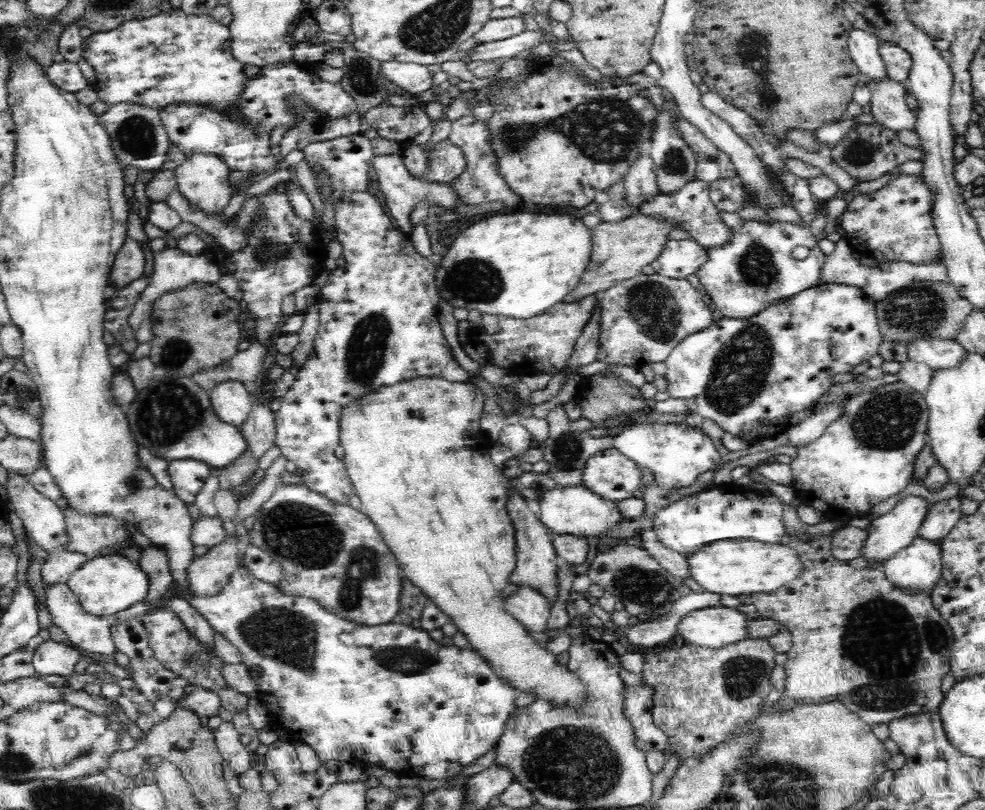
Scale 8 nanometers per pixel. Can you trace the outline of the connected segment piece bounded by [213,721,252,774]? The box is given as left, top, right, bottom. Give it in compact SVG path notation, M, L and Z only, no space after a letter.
M222 721L214 730L215 745L223 760L229 762L235 774L244 774L252 768L251 751L240 741L240 733L232 721Z

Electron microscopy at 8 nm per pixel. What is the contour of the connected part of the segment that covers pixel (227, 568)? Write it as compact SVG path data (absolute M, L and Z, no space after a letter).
M235 534L208 549L206 554L192 558L192 564L188 566L188 591L192 591L192 595L216 596L231 582L240 567L238 542Z

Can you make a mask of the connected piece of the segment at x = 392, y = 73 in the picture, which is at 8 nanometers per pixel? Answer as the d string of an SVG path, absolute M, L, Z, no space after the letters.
M392 60L382 62L380 72L392 86L398 86L411 95L419 96L422 92L435 88L430 70L421 64Z

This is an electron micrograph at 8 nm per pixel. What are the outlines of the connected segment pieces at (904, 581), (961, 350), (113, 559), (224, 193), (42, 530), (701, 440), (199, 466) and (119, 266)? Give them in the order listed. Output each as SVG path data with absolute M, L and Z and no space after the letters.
M919 534L883 565L890 583L902 589L928 592L940 581L942 551L939 541L920 538Z
M916 338L906 343L909 360L926 364L933 371L956 367L969 352L956 339Z
M108 554L95 556L80 566L70 576L67 586L86 613L104 618L106 613L114 615L144 601L149 592L150 580L134 559L121 557L121 554Z
M189 155L185 159L185 162L176 167L174 171L177 176L177 189L179 190L179 194L181 194L192 206L200 209L202 213L206 213L206 215L218 215L218 217L221 217L224 209L228 206L228 202L230 202L230 198L236 194L234 189L230 187L230 179L228 178L231 170L228 168L227 164L224 163L224 160L220 159L220 157L216 155Z
M8 471L7 494L11 502L10 504L22 519L29 536L40 548L49 553L64 549L64 544L68 542L68 533L65 532L64 511L56 506L55 501L40 494L25 479L25 475L18 472Z
M686 421L649 425L628 424L618 436L613 437L613 446L626 458L634 461L640 470L650 468L654 473L654 482L662 489L672 490L690 486L703 472L720 463L722 457L710 437L699 432L699 429L690 427Z
M196 459L168 461L168 472L173 486L198 494L206 479L210 476L212 467L206 462Z
M127 237L118 251L109 276L109 282L118 289L128 286L144 274L146 258L140 246L139 242Z

